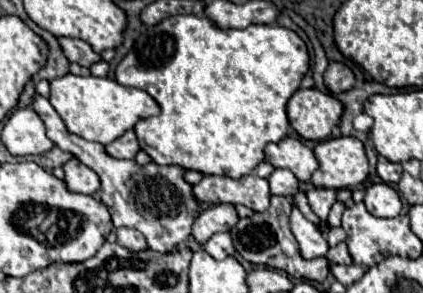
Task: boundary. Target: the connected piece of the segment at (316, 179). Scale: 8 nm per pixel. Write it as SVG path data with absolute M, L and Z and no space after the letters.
M336 137L314 147L320 169L312 175L314 187L352 189L368 177L368 157L356 137Z

